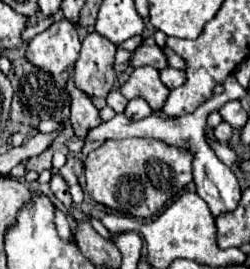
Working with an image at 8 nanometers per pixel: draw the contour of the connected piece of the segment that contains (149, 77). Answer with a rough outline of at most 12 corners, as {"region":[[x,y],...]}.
{"region":[[155,67],[135,69],[121,85],[127,99],[161,111],[169,89]]}

